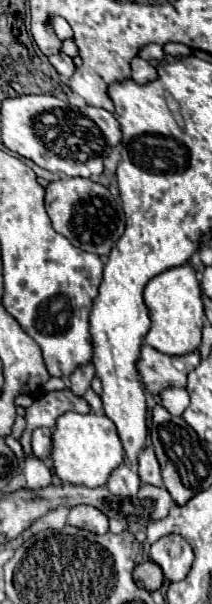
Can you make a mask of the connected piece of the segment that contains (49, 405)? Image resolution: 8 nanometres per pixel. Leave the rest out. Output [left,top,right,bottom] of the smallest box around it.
[19,389,89,455]

